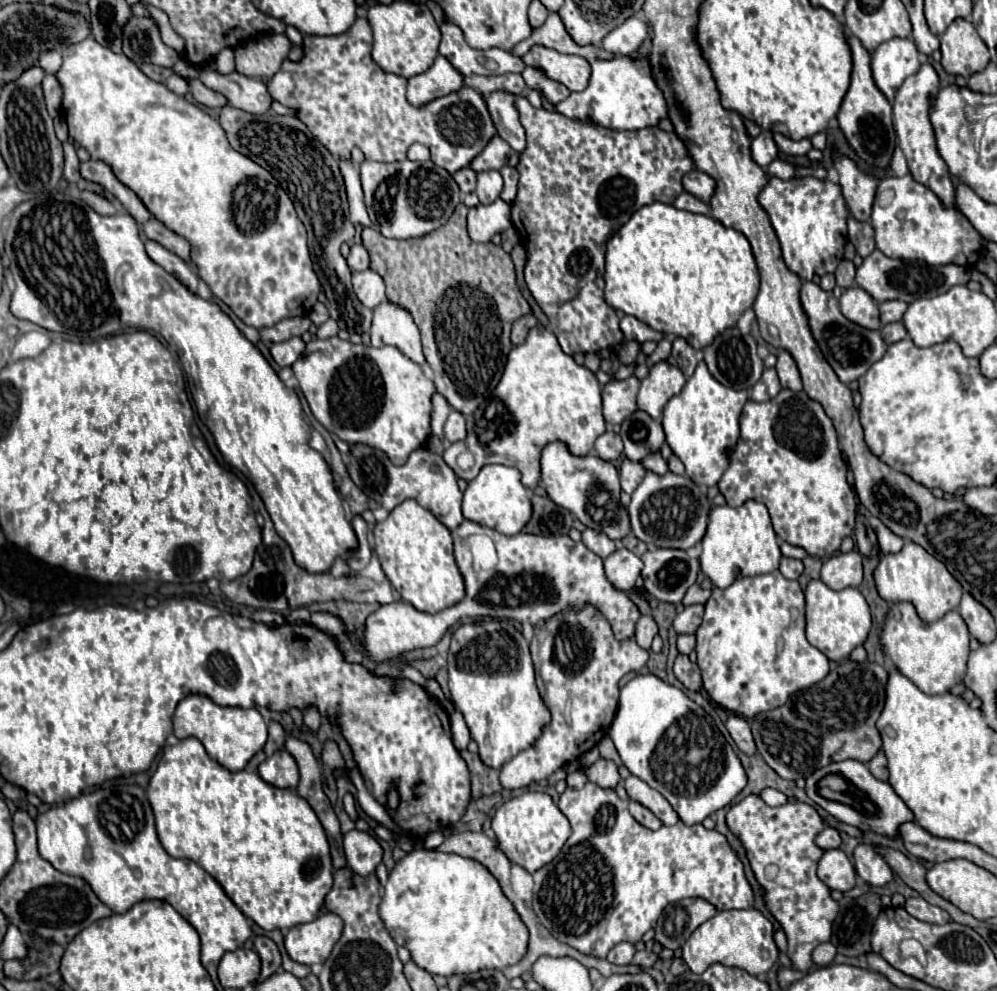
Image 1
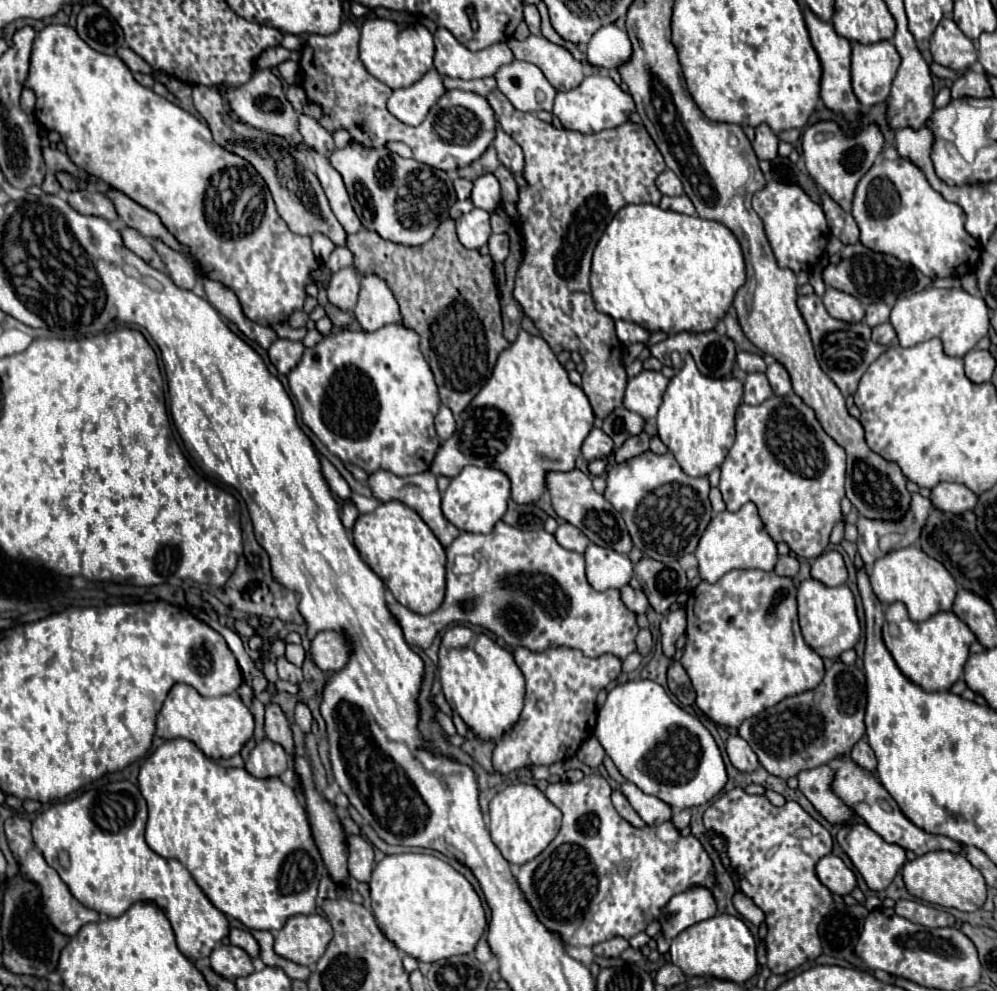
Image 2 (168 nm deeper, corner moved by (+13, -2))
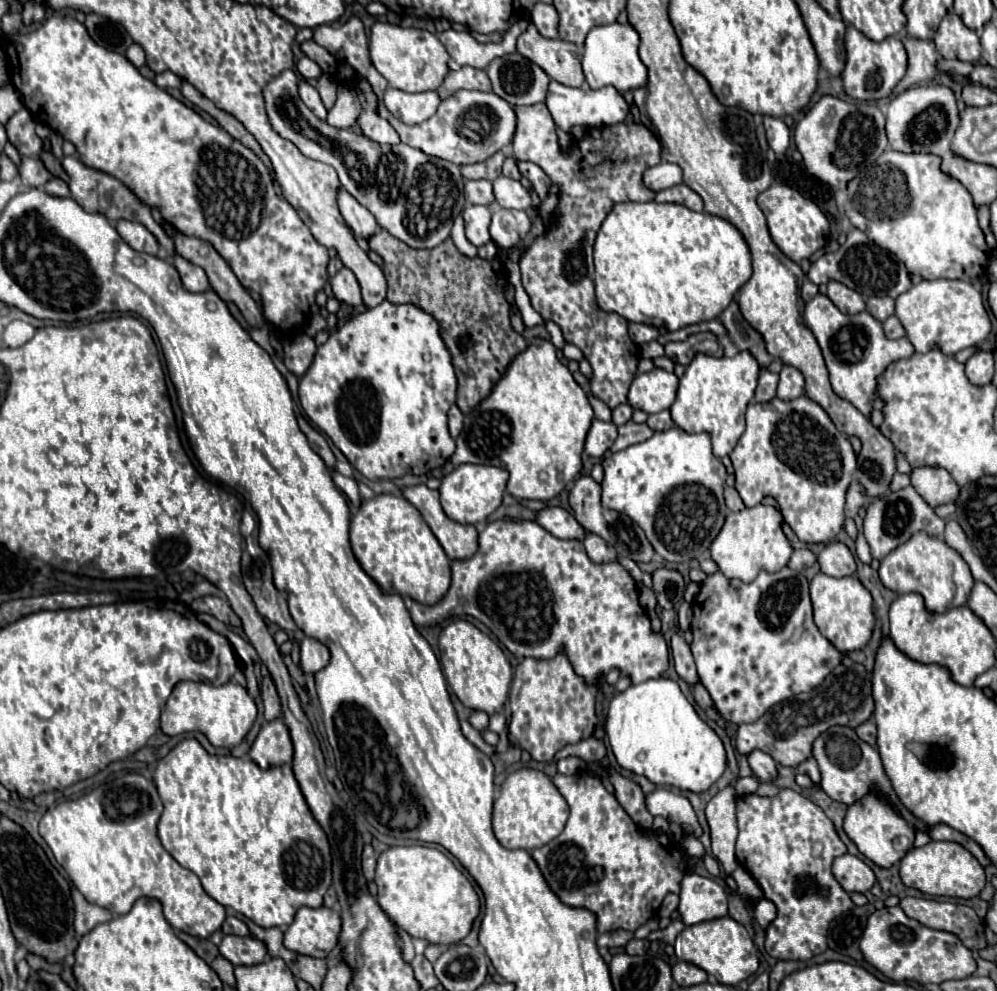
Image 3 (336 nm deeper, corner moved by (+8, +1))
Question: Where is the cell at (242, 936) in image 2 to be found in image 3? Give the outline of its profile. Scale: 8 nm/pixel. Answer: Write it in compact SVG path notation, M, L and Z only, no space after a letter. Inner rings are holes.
M229 916L229 918L223 922L221 930L223 930L223 934L239 934L239 936L247 936L247 934L249 934L247 924L245 924L243 920L235 918L235 916Z

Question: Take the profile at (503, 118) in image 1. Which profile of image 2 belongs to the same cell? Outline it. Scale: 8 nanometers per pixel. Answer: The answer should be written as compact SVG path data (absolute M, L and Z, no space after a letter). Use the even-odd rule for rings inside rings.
M500 125L496 127L496 137L494 137L492 145L494 145L496 151L498 151L500 163L502 163L506 169L510 169L512 173L520 175L520 173L522 173L522 165L524 165L522 149L520 149L520 145L518 145Z

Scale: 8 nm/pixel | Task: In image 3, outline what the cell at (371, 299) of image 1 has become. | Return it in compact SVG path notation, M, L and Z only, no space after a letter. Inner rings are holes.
M341 268L335 278L331 278L331 288L333 288L333 294L339 302L343 304L349 304L349 306L359 306L363 300L361 300L361 288L359 288L359 282L355 278L355 274L349 270L349 268Z

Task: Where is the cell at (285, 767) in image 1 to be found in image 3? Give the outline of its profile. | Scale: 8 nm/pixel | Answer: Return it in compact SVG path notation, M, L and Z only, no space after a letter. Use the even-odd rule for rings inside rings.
M275 718L267 722L261 732L257 734L249 756L261 768L289 764L293 760L293 742L289 736L289 728L285 726L283 718Z

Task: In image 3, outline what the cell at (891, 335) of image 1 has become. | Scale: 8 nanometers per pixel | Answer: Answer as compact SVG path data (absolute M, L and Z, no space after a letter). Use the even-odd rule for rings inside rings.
M891 316L883 322L883 328L885 328L885 334L887 338L903 338L905 336L905 328L901 326L899 318L897 316Z

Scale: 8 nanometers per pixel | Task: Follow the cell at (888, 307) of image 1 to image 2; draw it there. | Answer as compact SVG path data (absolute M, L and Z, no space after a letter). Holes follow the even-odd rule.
M872 303L866 307L866 317L864 317L864 323L874 327L874 325L880 325L880 323L886 323L890 317L890 307L886 303Z

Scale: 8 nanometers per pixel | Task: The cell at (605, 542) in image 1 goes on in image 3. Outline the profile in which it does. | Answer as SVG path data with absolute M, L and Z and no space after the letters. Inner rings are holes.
M545 506L543 510L535 512L535 522L557 538L575 538L575 540L585 538L585 530L575 520L575 516L559 506Z

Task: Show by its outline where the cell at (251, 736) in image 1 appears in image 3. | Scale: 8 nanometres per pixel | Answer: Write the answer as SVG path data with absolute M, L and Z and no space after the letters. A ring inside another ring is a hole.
M179 682L161 714L161 730L167 736L177 736L185 732L201 732L207 740L217 748L233 748L237 746L257 716L257 706L247 690L235 682L227 682L221 686L211 686L203 682Z

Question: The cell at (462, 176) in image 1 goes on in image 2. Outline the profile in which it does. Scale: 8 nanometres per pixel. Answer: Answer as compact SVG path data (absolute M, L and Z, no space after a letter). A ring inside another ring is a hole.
M458 177L458 179L454 179L454 189L456 189L458 199L468 199L470 197L470 189L472 189L472 181Z

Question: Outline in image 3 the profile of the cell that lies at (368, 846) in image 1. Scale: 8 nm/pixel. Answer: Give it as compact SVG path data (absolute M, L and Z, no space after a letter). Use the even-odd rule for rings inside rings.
M365 846L365 850L363 850L363 876L367 878L367 882L371 882L375 876L375 862L377 862L377 854L375 854L373 846Z

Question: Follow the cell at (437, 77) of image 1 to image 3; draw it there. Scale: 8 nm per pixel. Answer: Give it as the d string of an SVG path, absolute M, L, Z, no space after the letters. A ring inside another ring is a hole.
M387 88L383 98L385 98L385 108L391 112L391 116L411 126L429 120L441 102L437 92L409 94L395 88Z

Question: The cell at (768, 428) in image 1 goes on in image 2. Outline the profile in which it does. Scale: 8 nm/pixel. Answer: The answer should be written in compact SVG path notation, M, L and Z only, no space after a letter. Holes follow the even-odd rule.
M772 395L764 403L752 407L742 403L736 411L736 441L722 463L720 493L726 511L738 511L752 501L772 541L788 543L790 551L798 557L818 557L830 543L830 533L840 521L840 499L844 497L846 479L846 453L844 449L820 427L814 411L796 395Z

